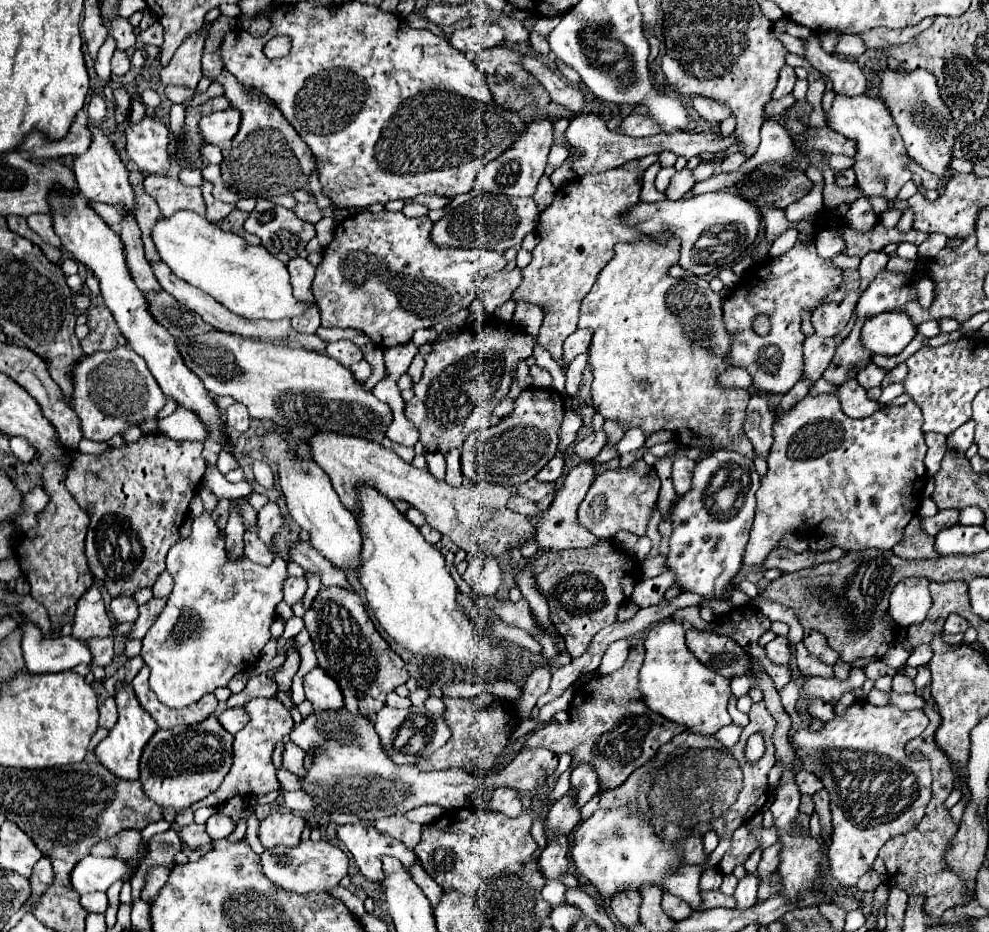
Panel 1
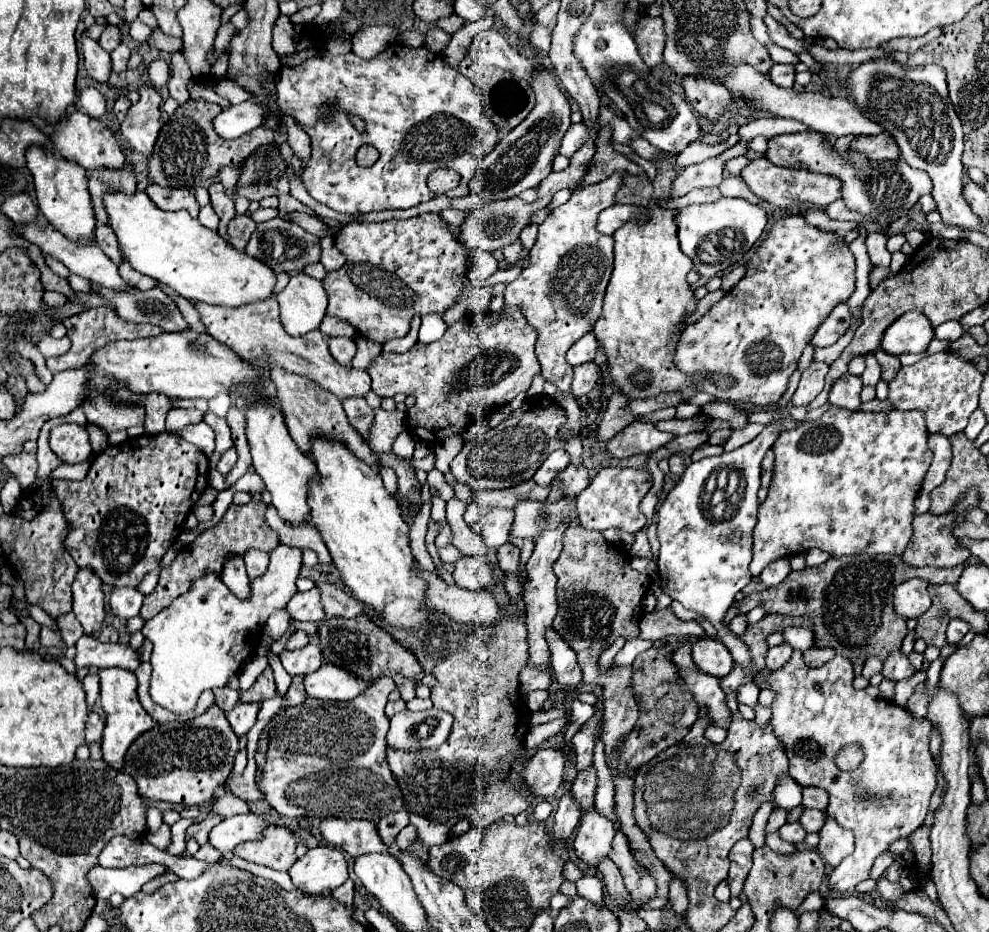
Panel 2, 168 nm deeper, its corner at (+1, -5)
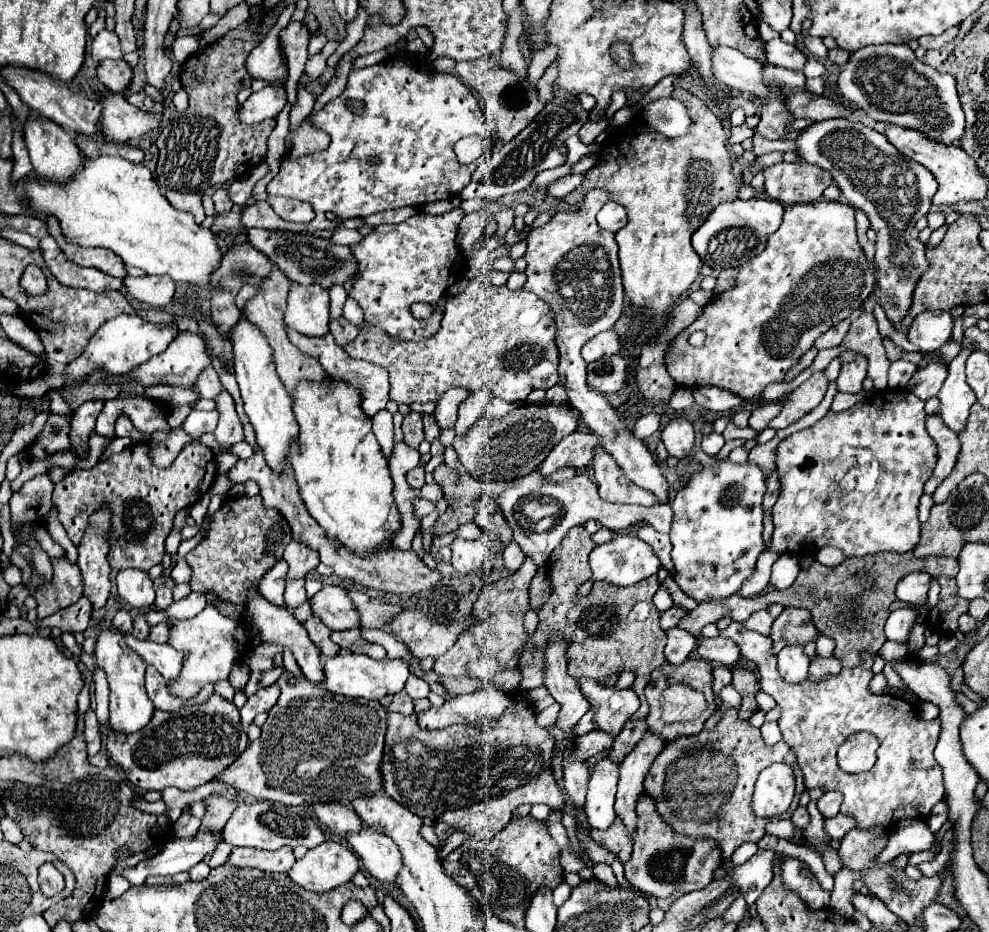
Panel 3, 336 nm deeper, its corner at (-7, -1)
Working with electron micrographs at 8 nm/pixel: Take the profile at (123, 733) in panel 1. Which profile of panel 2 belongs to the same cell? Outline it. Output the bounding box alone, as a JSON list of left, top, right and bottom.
[99,669,155,771]

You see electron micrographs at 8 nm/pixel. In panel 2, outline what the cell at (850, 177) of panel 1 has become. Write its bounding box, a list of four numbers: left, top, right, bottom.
[741,157,841,207]

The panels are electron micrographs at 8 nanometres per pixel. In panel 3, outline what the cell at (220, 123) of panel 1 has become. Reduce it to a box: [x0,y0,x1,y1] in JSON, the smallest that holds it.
[239,87,285,125]

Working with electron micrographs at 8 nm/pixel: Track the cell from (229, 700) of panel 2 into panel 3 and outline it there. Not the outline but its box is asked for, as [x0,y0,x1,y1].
[213,681,235,701]

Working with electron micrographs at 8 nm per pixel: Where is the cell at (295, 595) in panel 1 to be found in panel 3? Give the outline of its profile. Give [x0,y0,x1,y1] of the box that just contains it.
[311,585,359,631]

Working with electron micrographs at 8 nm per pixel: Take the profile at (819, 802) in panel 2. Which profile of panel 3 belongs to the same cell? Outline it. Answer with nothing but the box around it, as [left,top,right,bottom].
[817,791,843,819]

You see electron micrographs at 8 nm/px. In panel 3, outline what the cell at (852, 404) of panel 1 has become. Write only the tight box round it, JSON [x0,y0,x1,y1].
[837,355,867,393]

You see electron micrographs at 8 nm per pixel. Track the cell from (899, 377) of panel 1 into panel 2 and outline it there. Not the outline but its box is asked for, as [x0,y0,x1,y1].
[875,349,901,383]

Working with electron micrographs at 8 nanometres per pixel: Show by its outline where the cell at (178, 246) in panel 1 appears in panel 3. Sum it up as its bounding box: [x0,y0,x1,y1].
[21,155,221,291]

